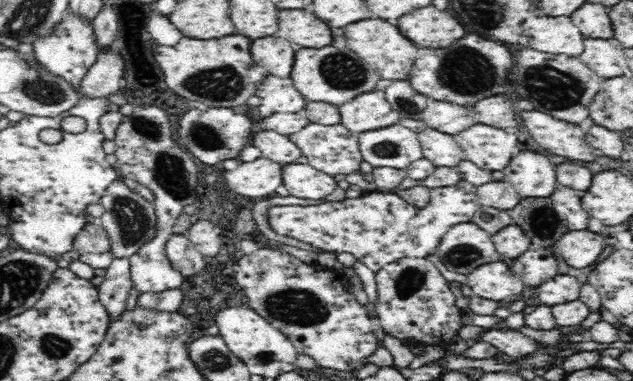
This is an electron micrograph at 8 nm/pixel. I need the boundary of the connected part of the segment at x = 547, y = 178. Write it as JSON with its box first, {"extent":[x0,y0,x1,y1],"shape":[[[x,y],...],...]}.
{"extent":[502,152,556,198],"shape":[[[536,152],[516,153],[502,170],[503,180],[509,182],[520,198],[546,198],[556,190],[555,166]]]}

